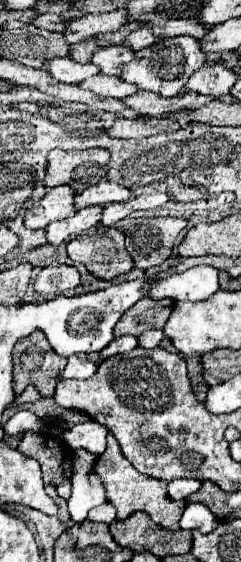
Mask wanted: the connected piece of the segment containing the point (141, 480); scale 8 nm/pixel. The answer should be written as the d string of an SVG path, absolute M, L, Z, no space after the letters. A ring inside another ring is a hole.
M113 434L107 436L107 450L103 452L103 456L99 456L95 460L95 472L97 472L97 476L103 482L107 500L117 508L117 520L125 520L133 512L143 510L161 528L179 530L179 520L181 520L181 514L183 514L183 500L179 500L179 502L169 500L169 496L167 496L167 482L165 480L155 480L155 478L147 478L147 476L139 474L131 466L131 462L127 458L123 458L119 442L115 440Z

